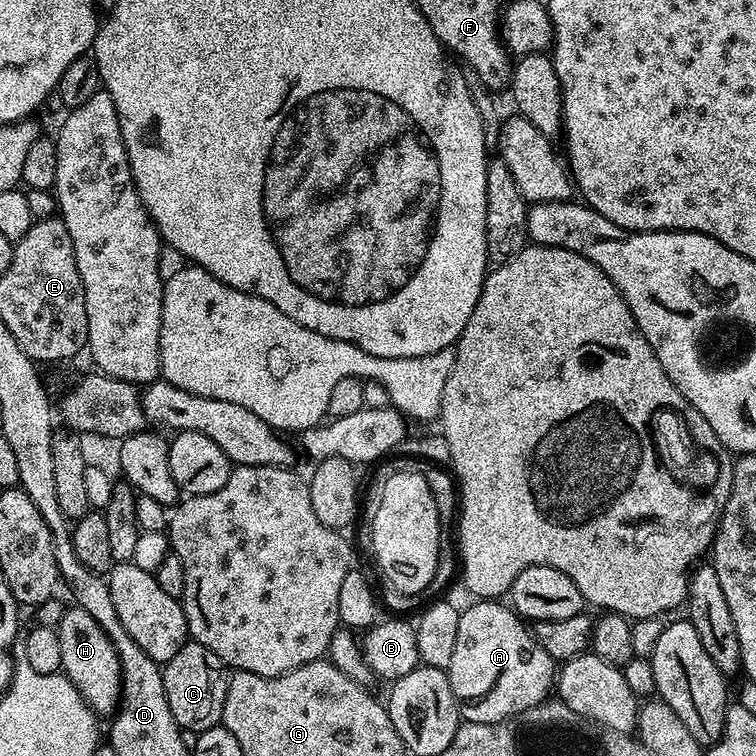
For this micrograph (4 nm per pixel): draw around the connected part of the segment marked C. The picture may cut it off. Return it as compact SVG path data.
M186 642L174 658L163 661L166 702L170 702L170 714L174 714L181 729L198 733L217 727L224 719L224 703L228 689L229 669L220 661L218 654L206 650L206 646Z

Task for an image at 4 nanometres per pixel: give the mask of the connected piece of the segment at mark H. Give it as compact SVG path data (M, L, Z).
M75 606L69 607L69 612L64 612L60 616L60 624L56 628L58 638L62 642L62 672L68 680L82 694L92 711L97 714L115 713L120 706L120 687L122 686L122 670L118 662L118 654L102 634L102 626L86 614L86 610Z

